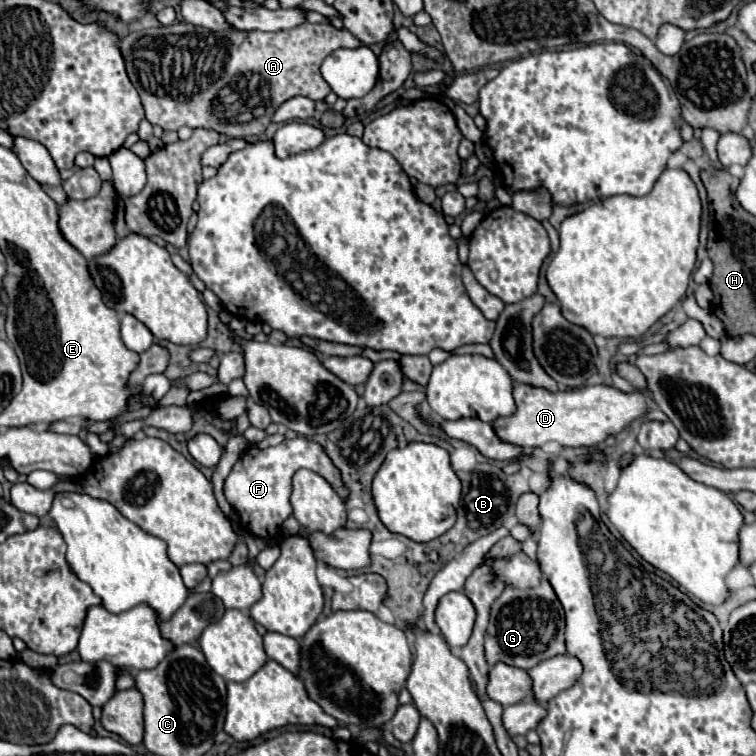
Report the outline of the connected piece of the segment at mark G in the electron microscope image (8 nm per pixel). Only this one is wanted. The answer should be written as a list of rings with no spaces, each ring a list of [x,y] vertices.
[[[547,580],[531,590],[507,586],[491,606],[491,620],[485,634],[485,658],[489,666],[505,662],[529,670],[539,662],[565,652],[565,612]]]

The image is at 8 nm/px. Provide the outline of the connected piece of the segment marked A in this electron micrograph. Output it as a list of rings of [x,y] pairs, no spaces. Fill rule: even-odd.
[[[177,22],[171,26],[157,26],[157,28],[147,28],[147,30],[137,30],[127,34],[125,38],[119,40],[119,50],[123,54],[125,60],[125,68],[127,68],[127,76],[131,80],[131,84],[135,86],[135,90],[141,96],[143,108],[145,108],[145,116],[153,126],[161,126],[163,130],[179,130],[181,126],[189,126],[189,128],[207,128],[207,130],[215,130],[219,134],[227,134],[229,138],[245,138],[245,136],[261,136],[265,132],[265,128],[271,124],[271,116],[275,114],[275,110],[289,98],[293,96],[307,96],[311,100],[323,100],[329,92],[331,86],[323,80],[321,76],[321,62],[335,50],[339,48],[359,48],[361,42],[349,32],[349,30],[337,30],[331,24],[311,24],[311,22],[303,22],[303,26],[291,28],[291,30],[279,30],[279,32],[261,32],[261,30],[227,30],[227,34],[219,34],[213,30],[203,30],[201,26],[191,26],[187,22]]]

